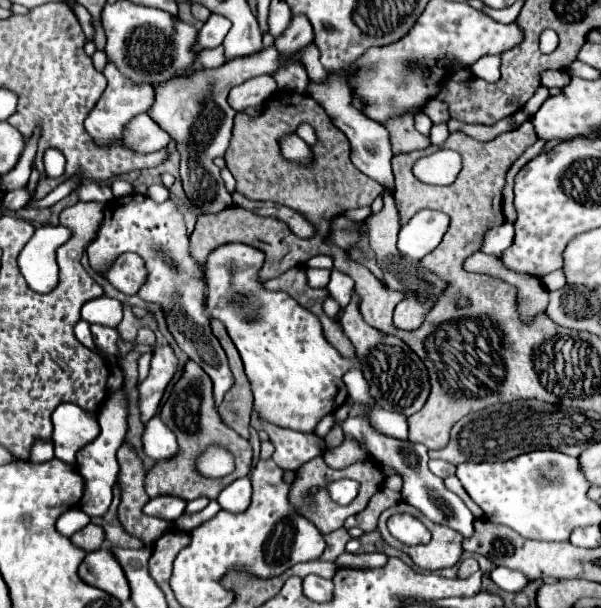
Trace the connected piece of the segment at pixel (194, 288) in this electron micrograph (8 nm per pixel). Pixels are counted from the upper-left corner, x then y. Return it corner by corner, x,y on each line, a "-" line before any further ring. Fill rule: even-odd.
130,194
124,198
114,198
104,208
104,222
96,240
88,246
90,266
100,272
108,268
123,253
136,252
148,262
148,282
140,288
140,298
148,302
160,302
168,328
176,340
176,344
194,360
202,370
212,378
214,384
214,406
220,406
224,394
232,388
232,372
228,368
226,354
210,330
210,320
204,312
204,292
206,284
202,282
202,274
198,264
188,254
188,236
184,218
178,212
172,200
156,204
148,196

